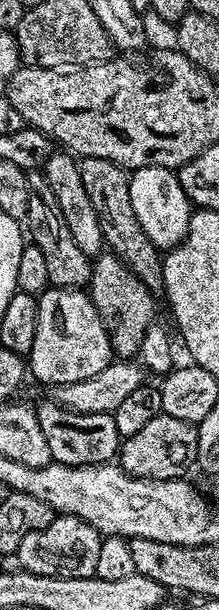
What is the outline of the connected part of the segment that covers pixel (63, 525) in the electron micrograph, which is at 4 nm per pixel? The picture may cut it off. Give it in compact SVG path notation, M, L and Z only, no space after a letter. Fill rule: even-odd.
M60 514L46 528L30 532L16 550L23 569L38 576L62 576L63 578L94 578L98 568L98 548L102 535L86 520L78 516Z

